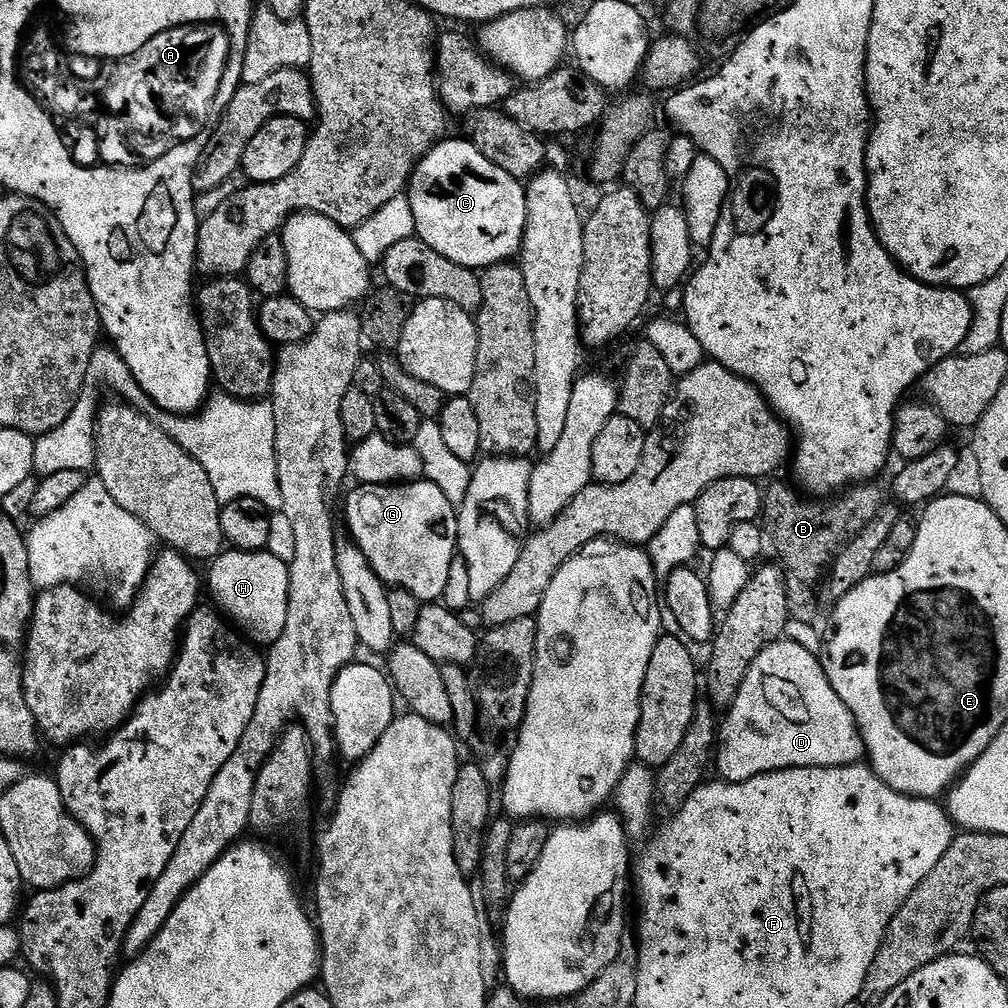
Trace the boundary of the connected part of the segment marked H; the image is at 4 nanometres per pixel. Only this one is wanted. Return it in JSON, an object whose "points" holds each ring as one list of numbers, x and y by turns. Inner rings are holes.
{"points":[[236,549,223,551,209,565,206,586,215,601,213,603,241,630,245,639,258,646,270,646,282,636,289,610,289,565,263,552,240,552]]}

